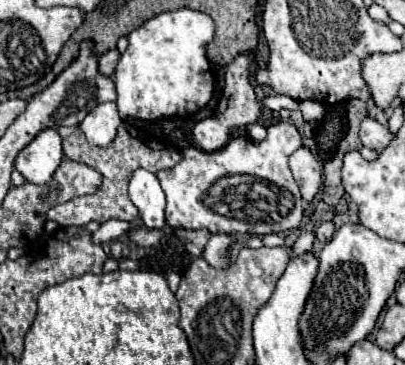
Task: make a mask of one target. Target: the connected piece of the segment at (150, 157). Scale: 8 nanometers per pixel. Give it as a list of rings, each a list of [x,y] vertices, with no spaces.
[[[120,123],[118,127],[118,135],[116,139],[108,145],[108,147],[94,147],[86,141],[86,137],[82,135],[82,129],[78,127],[70,137],[66,137],[62,141],[64,145],[64,155],[70,157],[70,159],[78,159],[90,167],[94,167],[96,171],[102,173],[104,181],[102,181],[102,187],[94,193],[94,195],[84,195],[84,197],[74,197],[66,203],[60,203],[60,205],[54,205],[50,207],[48,211],[48,219],[54,219],[56,223],[60,223],[62,227],[82,227],[90,221],[98,221],[98,223],[104,223],[108,219],[122,219],[122,221],[136,221],[138,217],[138,211],[136,207],[130,203],[128,199],[128,181],[130,181],[130,175],[142,167],[146,171],[160,171],[160,169],[170,169],[174,167],[182,153],[172,147],[172,145],[164,145],[160,141],[150,141],[150,135],[140,131],[138,127],[130,125],[130,123]]]

